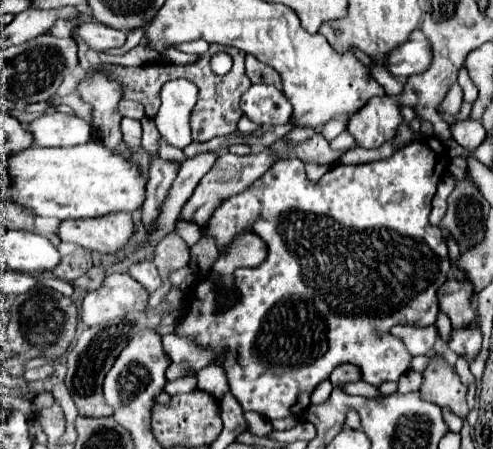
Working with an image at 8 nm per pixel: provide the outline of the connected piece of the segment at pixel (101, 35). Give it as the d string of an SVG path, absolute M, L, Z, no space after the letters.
M86 23L82 25L76 35L94 51L108 51L116 49L126 41L126 33L112 29L104 23Z

